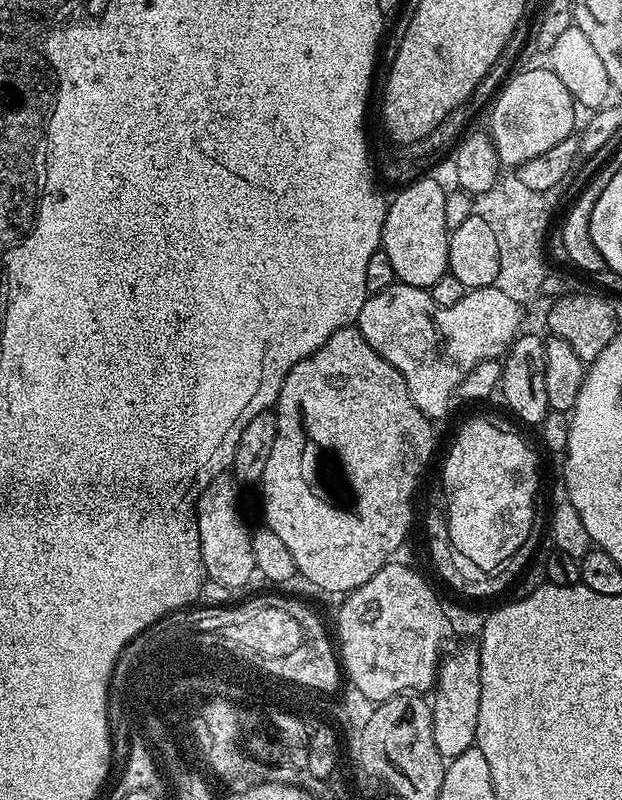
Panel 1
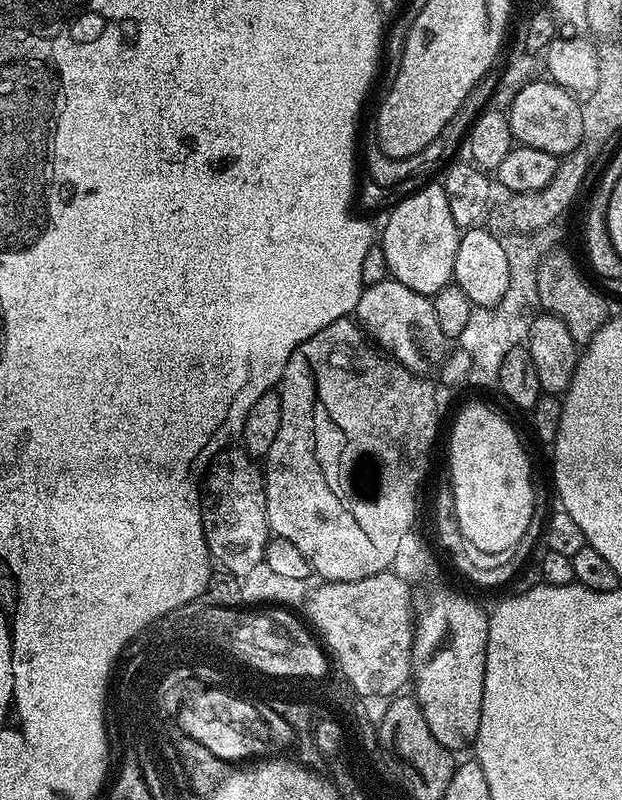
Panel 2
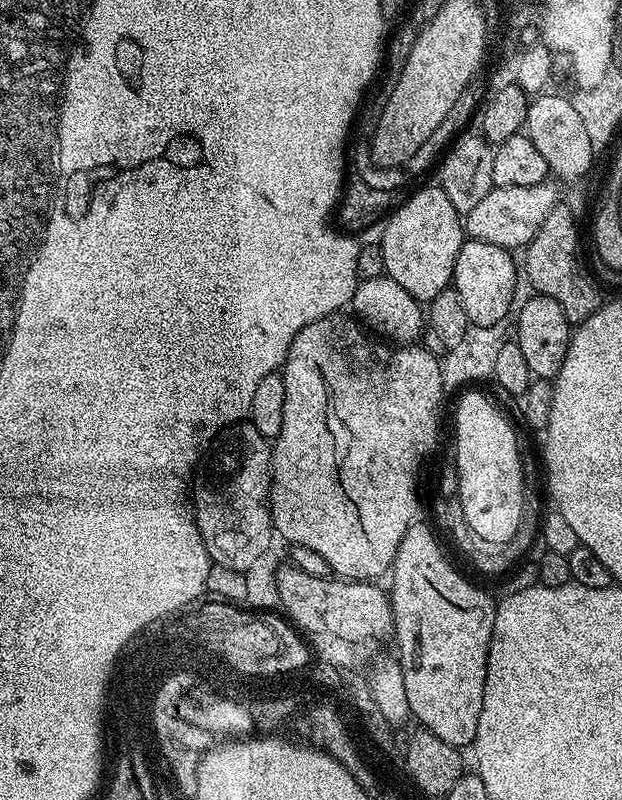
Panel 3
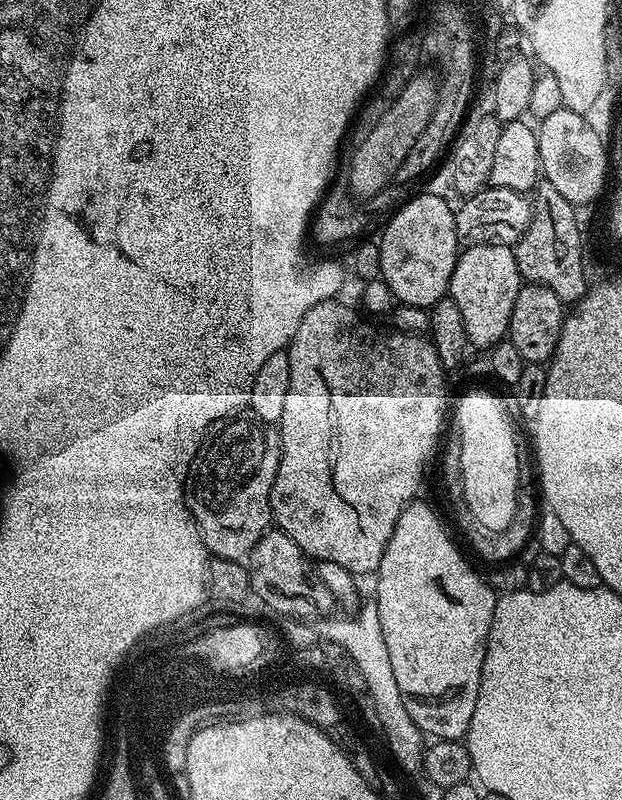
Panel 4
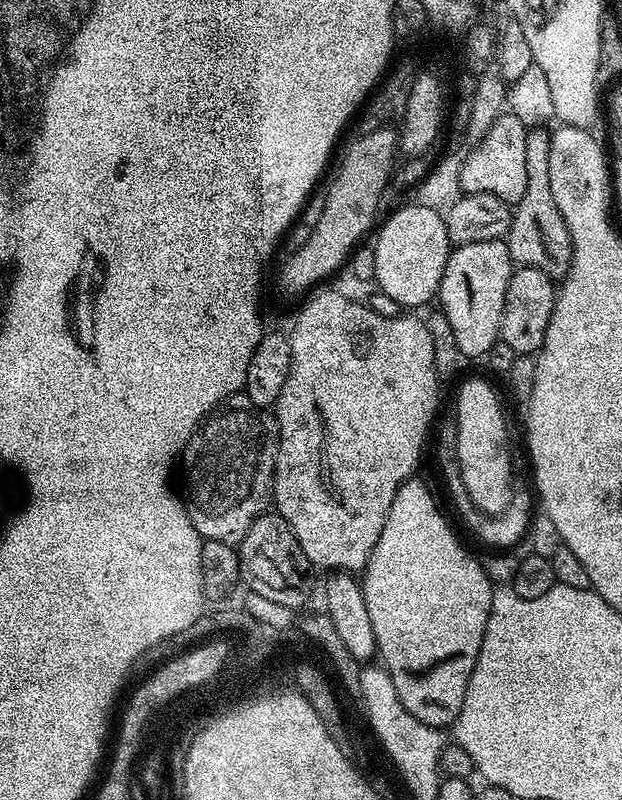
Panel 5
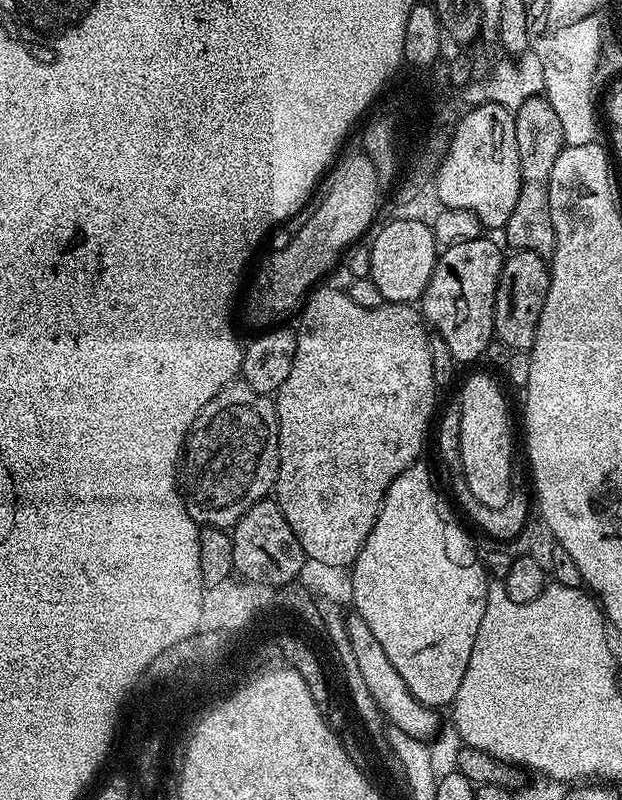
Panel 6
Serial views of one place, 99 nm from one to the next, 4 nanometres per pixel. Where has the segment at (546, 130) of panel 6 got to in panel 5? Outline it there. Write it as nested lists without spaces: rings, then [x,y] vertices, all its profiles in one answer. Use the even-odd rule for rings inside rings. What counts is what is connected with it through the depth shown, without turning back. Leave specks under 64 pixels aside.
[[[544,130],[529,131],[526,138],[526,190],[511,209],[511,224],[506,235],[513,265],[542,270],[547,276],[562,278],[572,261],[572,243],[566,222],[554,203],[550,191],[550,142],[551,135]]]

